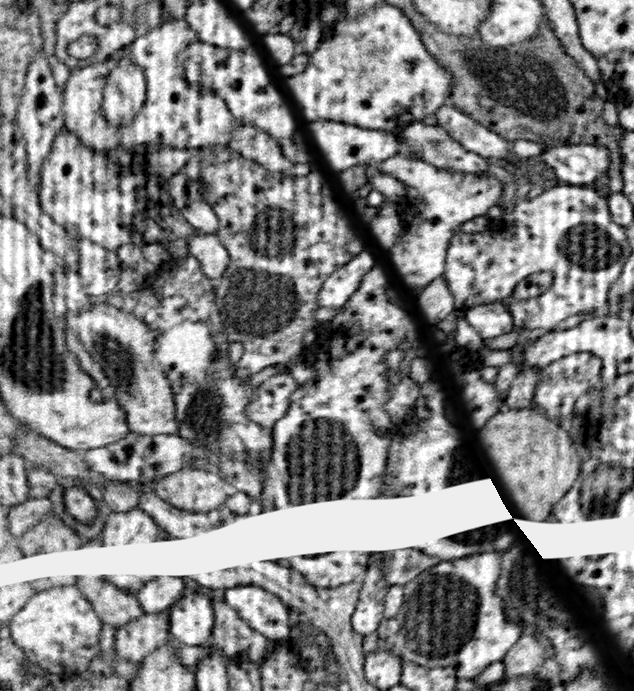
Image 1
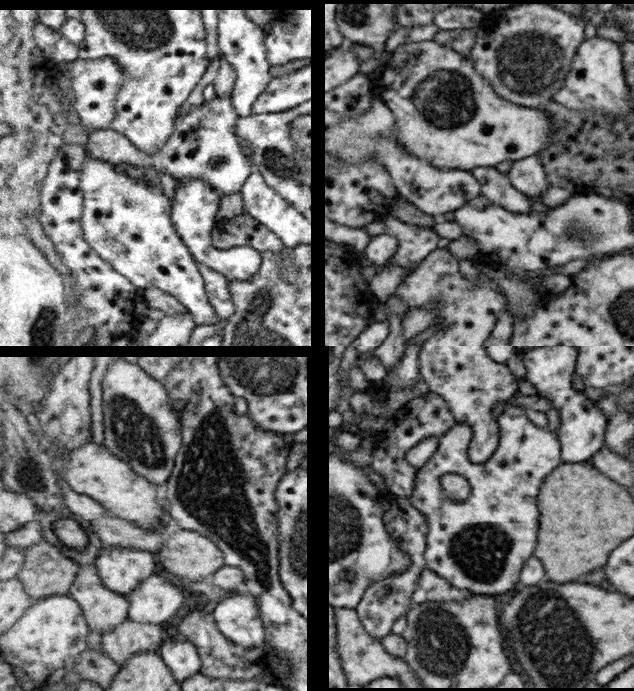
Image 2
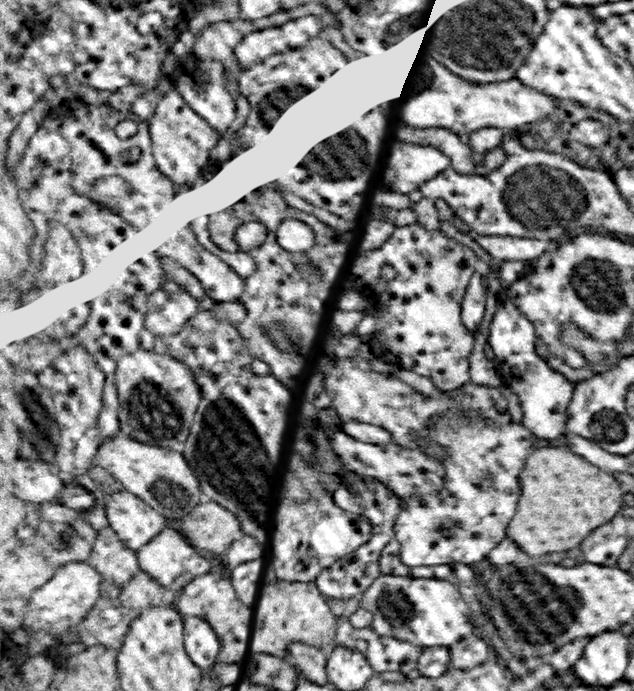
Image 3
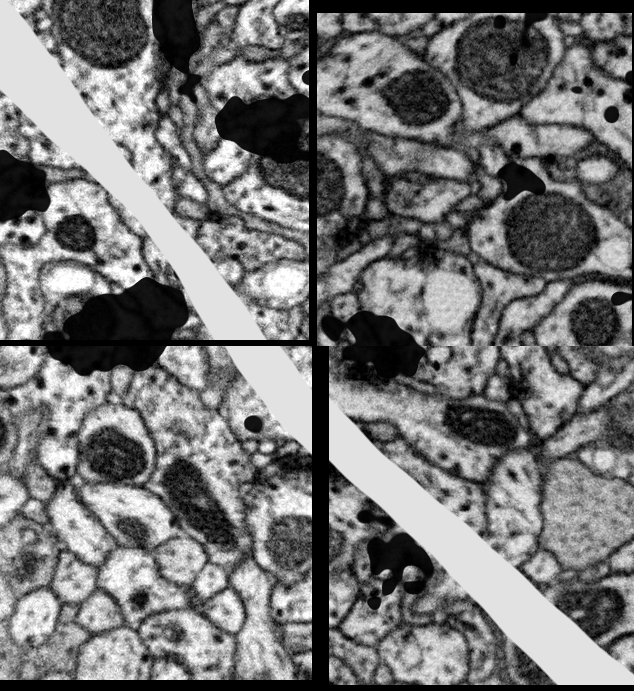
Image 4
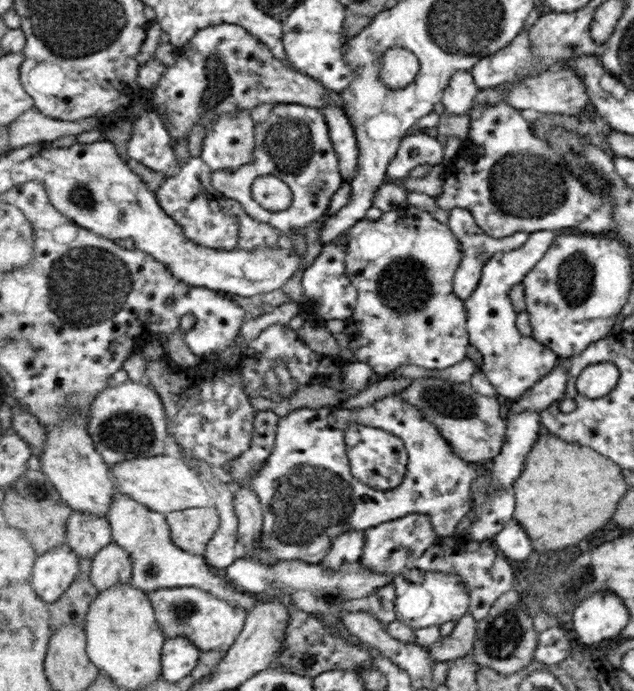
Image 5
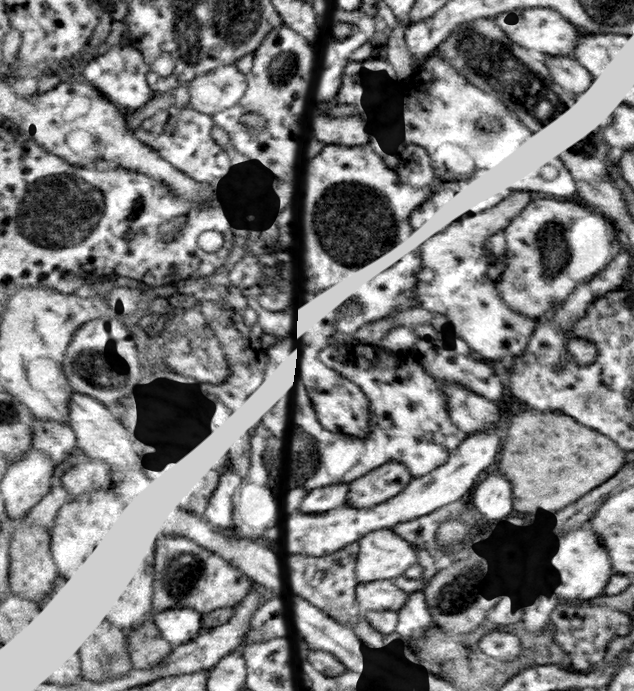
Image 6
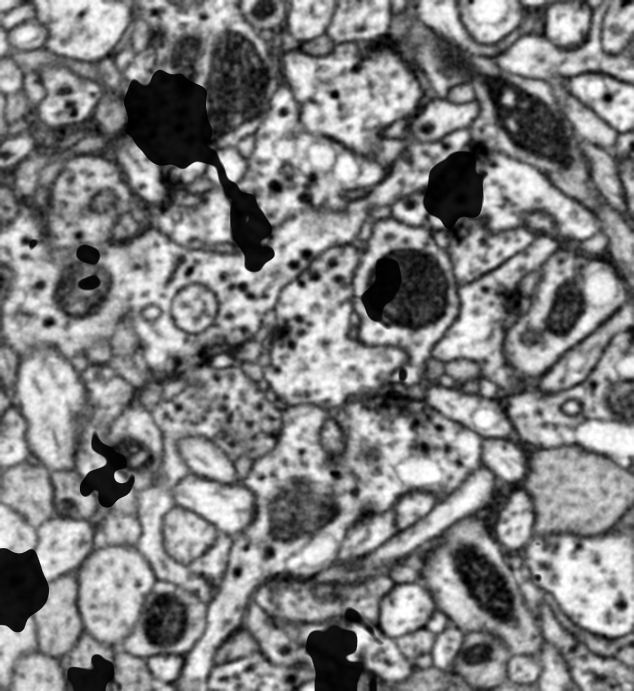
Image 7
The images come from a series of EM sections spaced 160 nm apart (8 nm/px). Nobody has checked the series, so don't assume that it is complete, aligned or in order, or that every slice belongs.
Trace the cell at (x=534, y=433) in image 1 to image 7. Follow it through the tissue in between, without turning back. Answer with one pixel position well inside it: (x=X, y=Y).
(x=576, y=492)

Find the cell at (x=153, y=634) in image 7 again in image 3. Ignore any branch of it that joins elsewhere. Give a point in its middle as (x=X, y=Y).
(x=278, y=616)

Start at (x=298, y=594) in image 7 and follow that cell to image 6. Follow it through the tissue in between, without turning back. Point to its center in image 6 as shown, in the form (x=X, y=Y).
(x=330, y=582)

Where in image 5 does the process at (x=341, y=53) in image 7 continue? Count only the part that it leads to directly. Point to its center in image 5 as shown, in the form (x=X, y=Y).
(x=451, y=24)

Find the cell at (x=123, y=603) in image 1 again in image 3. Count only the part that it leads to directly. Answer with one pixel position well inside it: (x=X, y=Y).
(x=118, y=565)

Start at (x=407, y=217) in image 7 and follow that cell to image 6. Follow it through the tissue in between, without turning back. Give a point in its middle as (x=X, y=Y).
(x=351, y=131)

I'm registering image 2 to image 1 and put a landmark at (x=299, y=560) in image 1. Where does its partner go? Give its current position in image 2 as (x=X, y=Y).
(x=286, y=586)

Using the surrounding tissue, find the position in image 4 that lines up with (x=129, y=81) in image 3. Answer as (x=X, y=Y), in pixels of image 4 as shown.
(x=122, y=127)

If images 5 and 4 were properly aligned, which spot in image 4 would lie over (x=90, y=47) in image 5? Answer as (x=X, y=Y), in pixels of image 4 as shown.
(x=112, y=61)

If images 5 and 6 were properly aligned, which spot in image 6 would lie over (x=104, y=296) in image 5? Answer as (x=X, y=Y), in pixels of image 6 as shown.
(x=79, y=220)

